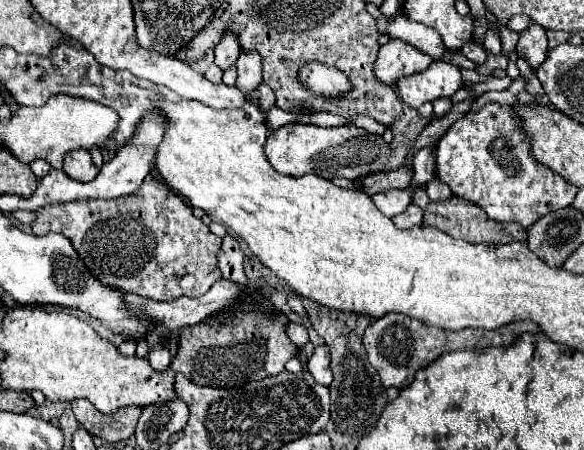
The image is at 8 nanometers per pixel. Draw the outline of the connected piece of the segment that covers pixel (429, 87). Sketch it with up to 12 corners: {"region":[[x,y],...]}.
{"region":[[447,62],[397,82],[405,104],[419,108],[461,88],[461,72]]}

